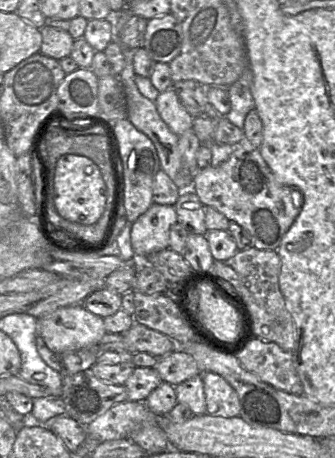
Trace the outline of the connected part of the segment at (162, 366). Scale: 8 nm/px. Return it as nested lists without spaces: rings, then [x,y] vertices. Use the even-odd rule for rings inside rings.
[[[174,350],[157,357],[154,369],[158,372],[162,381],[173,386],[201,374],[193,357],[182,350]]]

